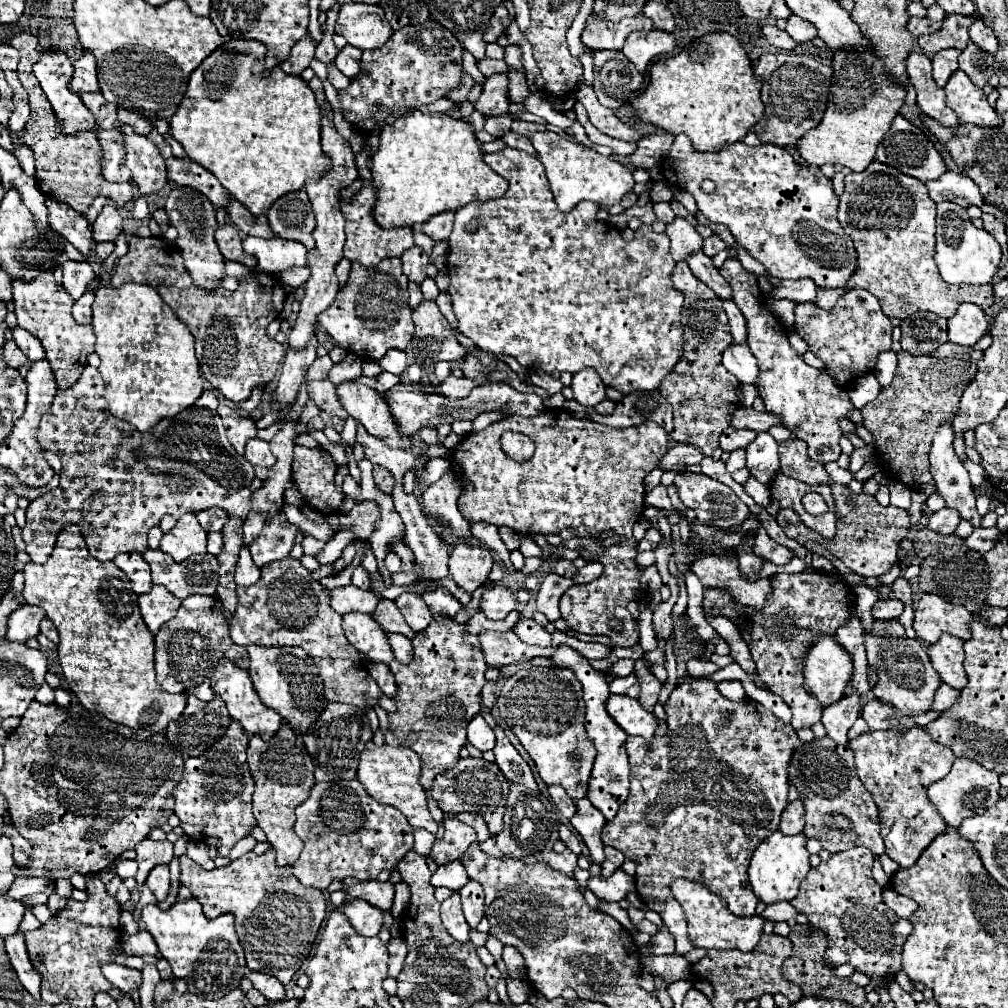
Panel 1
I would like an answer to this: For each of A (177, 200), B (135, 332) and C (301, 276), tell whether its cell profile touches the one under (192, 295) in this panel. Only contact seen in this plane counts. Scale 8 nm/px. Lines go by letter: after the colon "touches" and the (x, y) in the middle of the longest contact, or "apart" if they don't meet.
A: touches (190, 274)
B: touches (175, 316)
C: touches (285, 287)

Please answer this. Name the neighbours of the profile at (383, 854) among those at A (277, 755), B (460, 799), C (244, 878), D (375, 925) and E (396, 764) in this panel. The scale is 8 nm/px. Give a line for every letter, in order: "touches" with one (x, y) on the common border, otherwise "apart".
A: touches (295, 823)
B: apart
C: touches (301, 882)
D: apart
E: touches (383, 803)

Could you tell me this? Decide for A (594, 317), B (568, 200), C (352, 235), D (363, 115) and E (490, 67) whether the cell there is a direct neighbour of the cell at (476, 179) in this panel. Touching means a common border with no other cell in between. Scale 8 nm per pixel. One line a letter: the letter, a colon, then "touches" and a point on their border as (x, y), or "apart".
A: touches (490, 198)
B: apart
C: touches (373, 212)
D: touches (416, 107)
E: apart

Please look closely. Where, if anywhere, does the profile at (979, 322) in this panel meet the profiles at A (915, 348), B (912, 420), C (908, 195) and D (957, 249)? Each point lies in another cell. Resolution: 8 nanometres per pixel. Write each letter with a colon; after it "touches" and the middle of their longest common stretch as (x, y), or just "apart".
A: touches (946, 330)
B: touches (959, 344)
C: touches (967, 302)
D: apart

